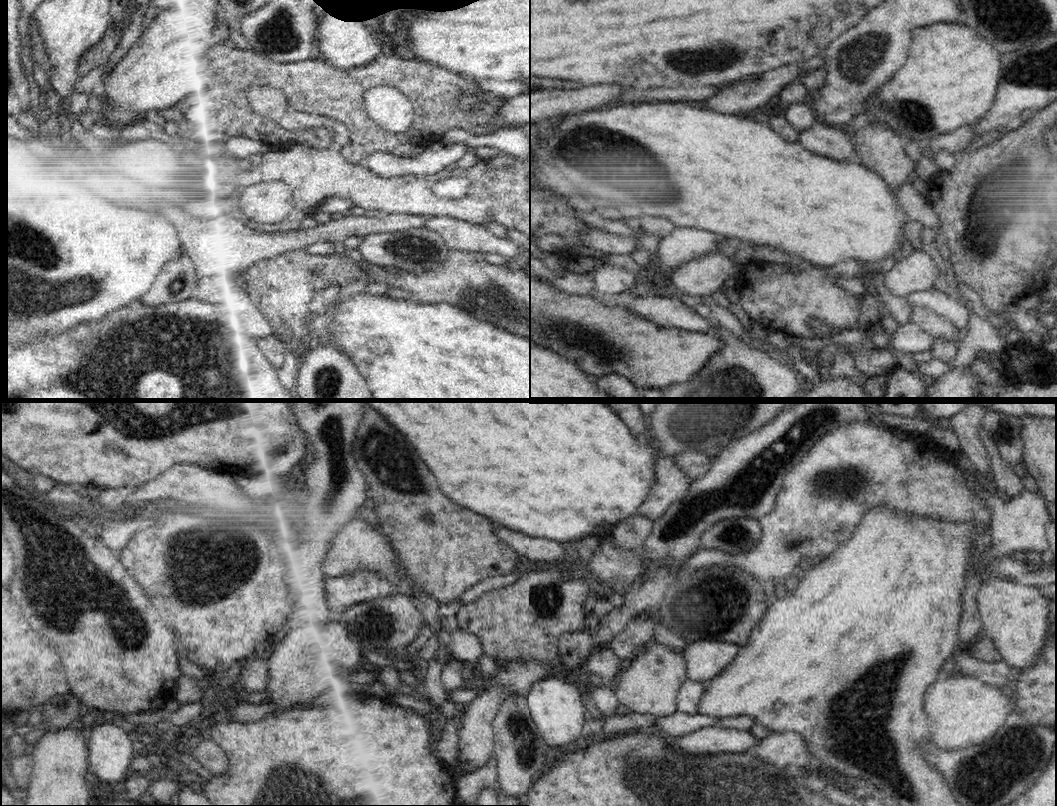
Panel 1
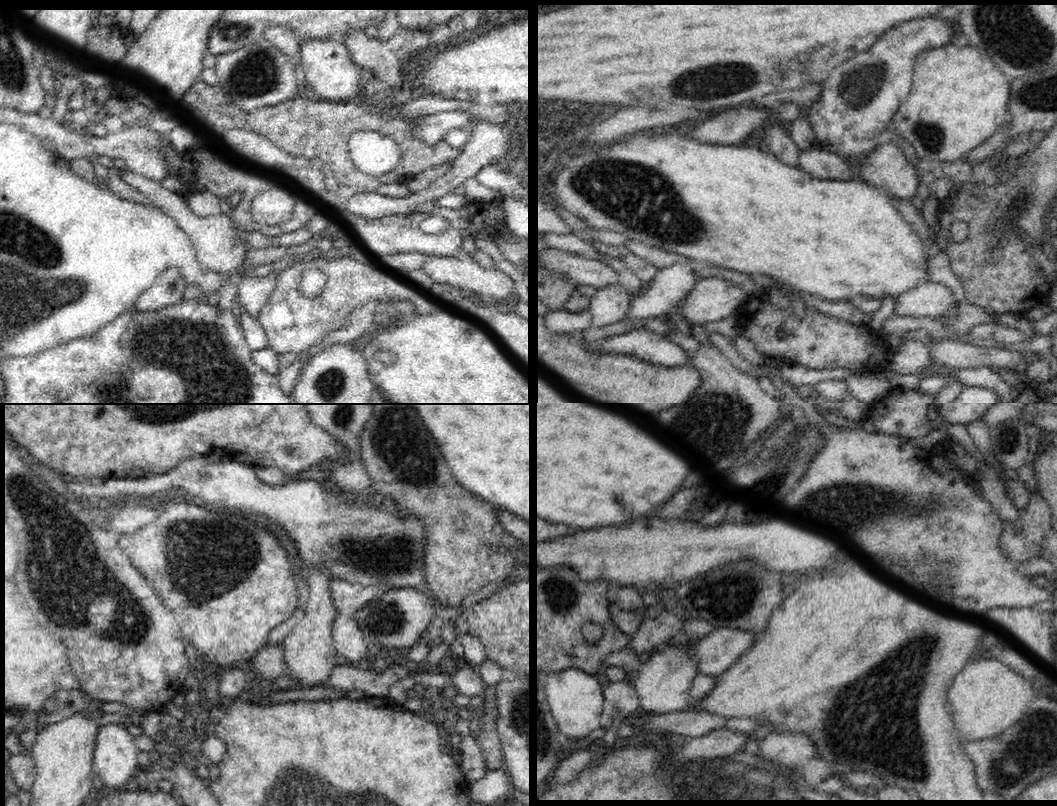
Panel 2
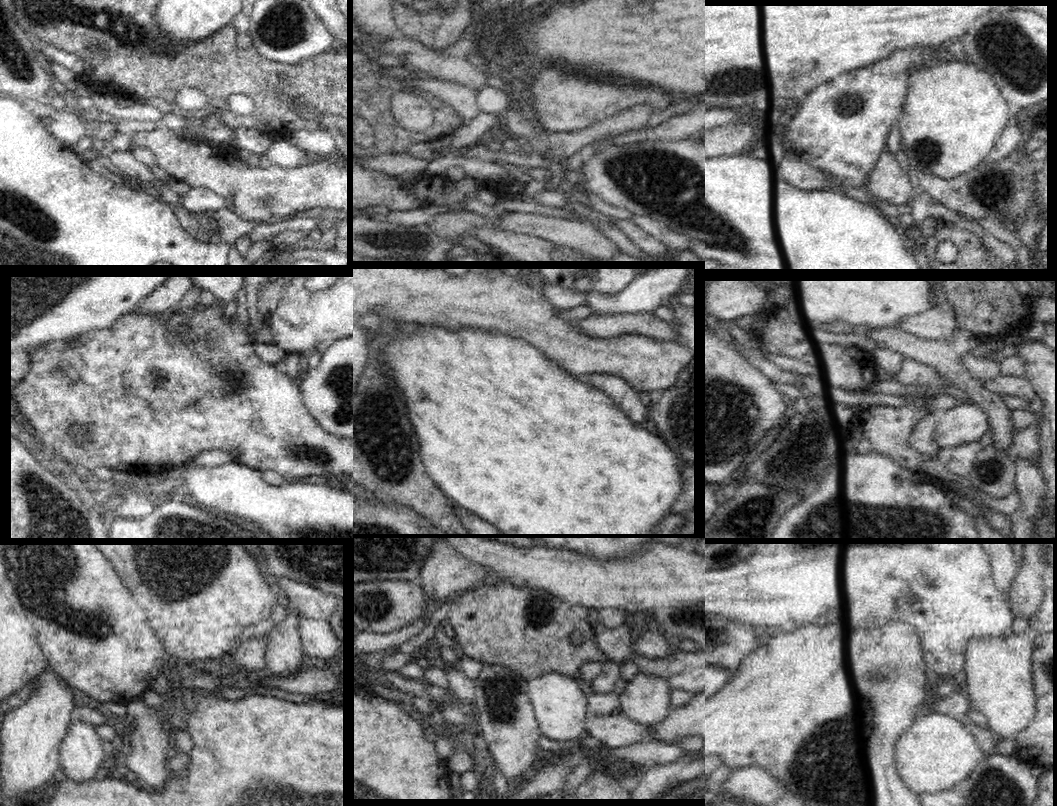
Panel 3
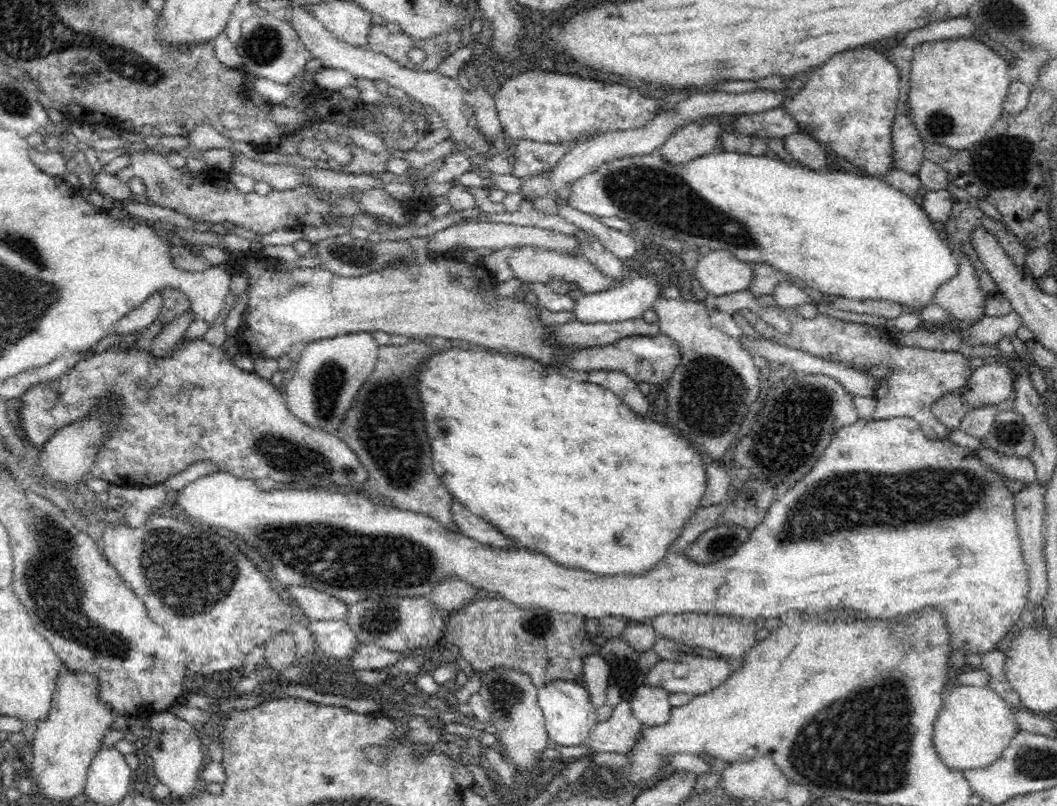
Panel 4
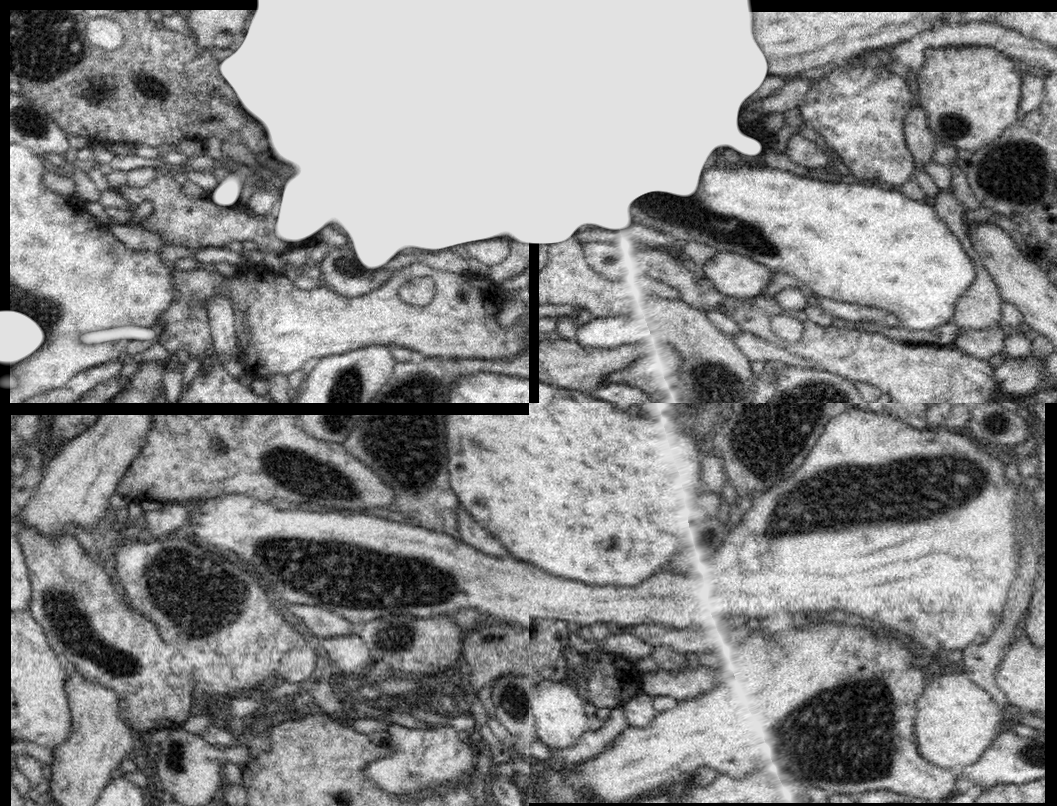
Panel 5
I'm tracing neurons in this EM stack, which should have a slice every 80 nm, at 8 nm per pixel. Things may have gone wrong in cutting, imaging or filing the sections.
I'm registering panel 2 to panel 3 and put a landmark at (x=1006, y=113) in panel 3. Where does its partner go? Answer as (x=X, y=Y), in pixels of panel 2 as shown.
(x=1012, y=92)

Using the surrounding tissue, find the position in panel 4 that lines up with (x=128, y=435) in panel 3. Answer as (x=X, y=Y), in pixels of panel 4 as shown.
(x=117, y=449)

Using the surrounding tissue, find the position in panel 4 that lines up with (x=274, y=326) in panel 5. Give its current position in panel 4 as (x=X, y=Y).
(x=262, y=309)

